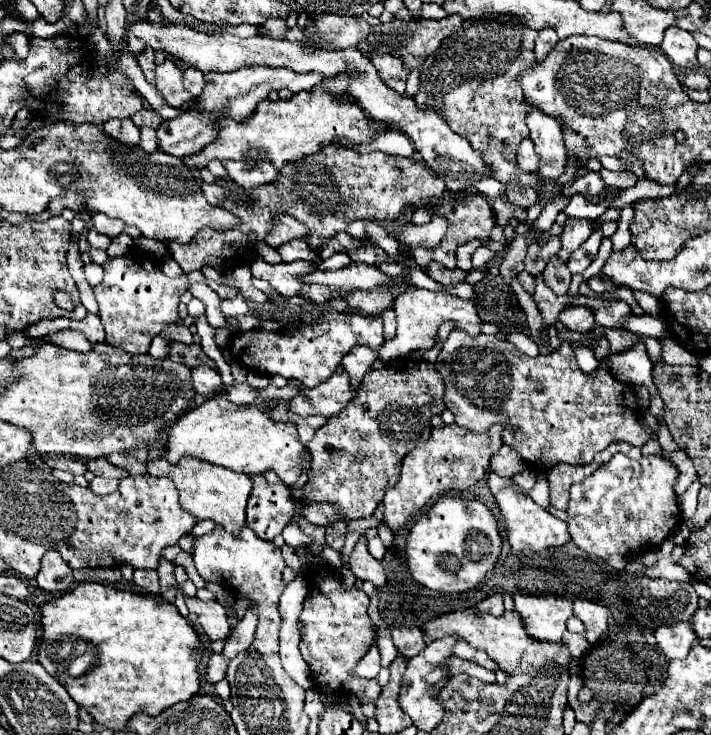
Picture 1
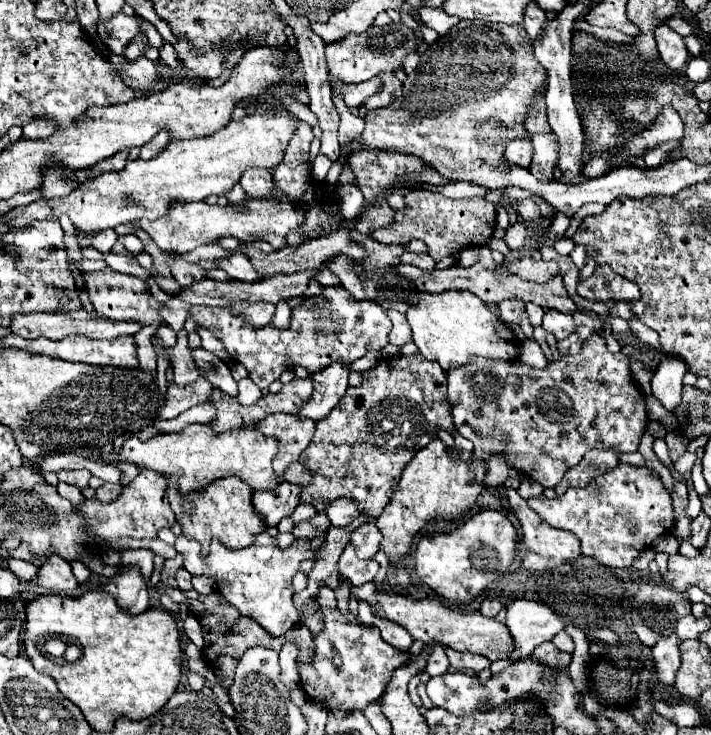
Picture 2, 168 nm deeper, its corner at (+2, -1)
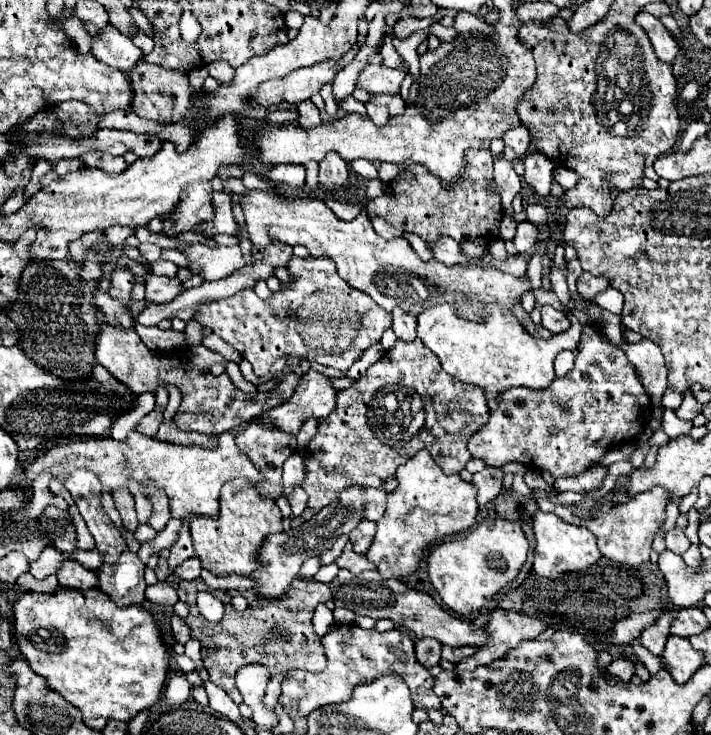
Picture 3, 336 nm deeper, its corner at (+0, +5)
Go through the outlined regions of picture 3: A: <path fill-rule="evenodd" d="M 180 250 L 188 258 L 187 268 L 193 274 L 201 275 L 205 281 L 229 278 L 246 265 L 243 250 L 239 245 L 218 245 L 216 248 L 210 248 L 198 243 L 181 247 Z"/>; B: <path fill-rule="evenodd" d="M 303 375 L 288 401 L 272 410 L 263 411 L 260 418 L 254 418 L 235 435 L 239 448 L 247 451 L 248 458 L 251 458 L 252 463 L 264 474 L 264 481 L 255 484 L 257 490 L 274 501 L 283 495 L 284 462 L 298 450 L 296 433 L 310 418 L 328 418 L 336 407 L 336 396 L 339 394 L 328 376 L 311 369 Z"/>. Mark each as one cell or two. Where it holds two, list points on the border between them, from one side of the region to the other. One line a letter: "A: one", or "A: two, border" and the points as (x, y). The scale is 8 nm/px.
A: one
B: two, border (259, 418), (280, 429), (288, 430), (295, 435)

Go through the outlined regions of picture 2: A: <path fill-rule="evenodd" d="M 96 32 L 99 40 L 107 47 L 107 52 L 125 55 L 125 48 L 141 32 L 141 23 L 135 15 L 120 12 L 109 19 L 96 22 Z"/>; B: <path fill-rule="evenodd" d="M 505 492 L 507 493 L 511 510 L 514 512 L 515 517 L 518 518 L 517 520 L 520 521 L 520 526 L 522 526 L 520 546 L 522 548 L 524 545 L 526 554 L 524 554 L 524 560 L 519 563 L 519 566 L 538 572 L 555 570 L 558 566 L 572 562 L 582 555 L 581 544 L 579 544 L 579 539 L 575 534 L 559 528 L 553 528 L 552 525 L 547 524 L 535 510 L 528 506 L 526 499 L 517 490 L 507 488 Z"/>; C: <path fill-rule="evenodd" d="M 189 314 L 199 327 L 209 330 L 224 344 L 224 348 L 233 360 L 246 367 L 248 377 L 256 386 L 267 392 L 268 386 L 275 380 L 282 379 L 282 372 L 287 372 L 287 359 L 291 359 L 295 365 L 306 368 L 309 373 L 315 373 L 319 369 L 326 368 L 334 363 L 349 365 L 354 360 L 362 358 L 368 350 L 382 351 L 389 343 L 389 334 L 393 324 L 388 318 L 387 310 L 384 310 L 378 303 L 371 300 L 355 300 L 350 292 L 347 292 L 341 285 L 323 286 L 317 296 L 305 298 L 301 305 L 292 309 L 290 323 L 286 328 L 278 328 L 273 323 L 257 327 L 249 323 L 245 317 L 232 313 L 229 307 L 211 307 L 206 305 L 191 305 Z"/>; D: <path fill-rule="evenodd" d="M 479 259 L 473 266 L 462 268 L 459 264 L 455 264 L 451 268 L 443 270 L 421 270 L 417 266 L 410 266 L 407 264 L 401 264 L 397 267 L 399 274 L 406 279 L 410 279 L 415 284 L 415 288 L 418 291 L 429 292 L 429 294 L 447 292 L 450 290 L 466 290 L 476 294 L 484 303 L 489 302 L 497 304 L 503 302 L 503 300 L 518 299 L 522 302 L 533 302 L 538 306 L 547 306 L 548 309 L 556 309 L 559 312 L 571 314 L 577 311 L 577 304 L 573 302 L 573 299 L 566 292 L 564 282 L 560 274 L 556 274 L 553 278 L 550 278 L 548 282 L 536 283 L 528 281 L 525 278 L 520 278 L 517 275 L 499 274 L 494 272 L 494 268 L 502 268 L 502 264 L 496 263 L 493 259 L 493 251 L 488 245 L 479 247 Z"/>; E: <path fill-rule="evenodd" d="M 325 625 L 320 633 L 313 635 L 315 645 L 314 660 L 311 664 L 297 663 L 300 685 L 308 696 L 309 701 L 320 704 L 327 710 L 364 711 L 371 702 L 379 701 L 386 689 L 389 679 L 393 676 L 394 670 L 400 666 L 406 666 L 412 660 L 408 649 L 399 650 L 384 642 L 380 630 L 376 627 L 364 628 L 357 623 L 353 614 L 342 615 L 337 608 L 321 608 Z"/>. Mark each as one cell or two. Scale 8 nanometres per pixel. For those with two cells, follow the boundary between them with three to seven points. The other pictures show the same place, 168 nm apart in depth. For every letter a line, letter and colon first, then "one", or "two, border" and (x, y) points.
A: one
B: one
C: one
D: one
E: one

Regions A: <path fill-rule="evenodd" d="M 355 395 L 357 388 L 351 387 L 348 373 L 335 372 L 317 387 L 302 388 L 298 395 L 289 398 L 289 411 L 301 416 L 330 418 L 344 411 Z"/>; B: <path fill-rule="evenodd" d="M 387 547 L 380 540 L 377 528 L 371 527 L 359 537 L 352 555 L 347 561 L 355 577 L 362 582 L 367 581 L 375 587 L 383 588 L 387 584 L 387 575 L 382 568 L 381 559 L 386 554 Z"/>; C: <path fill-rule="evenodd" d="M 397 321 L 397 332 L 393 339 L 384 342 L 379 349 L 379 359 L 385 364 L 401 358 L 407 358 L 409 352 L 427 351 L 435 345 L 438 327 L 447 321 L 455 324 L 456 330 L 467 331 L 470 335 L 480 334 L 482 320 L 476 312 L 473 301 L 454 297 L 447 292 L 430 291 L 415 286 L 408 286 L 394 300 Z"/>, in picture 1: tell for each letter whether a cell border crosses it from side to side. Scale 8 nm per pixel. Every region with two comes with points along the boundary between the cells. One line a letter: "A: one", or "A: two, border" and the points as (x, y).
A: one
B: two, border (365, 534), (367, 550), (380, 561)
C: one

